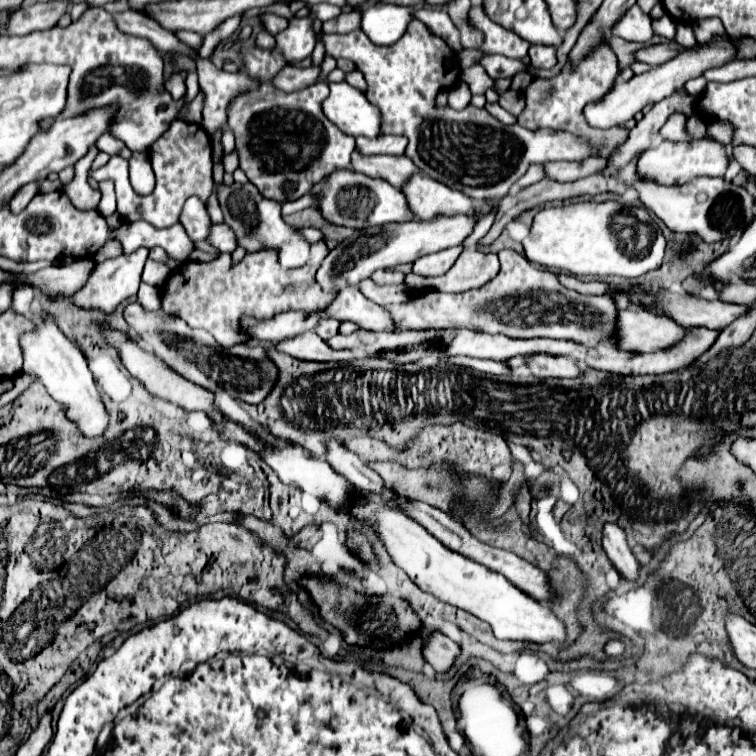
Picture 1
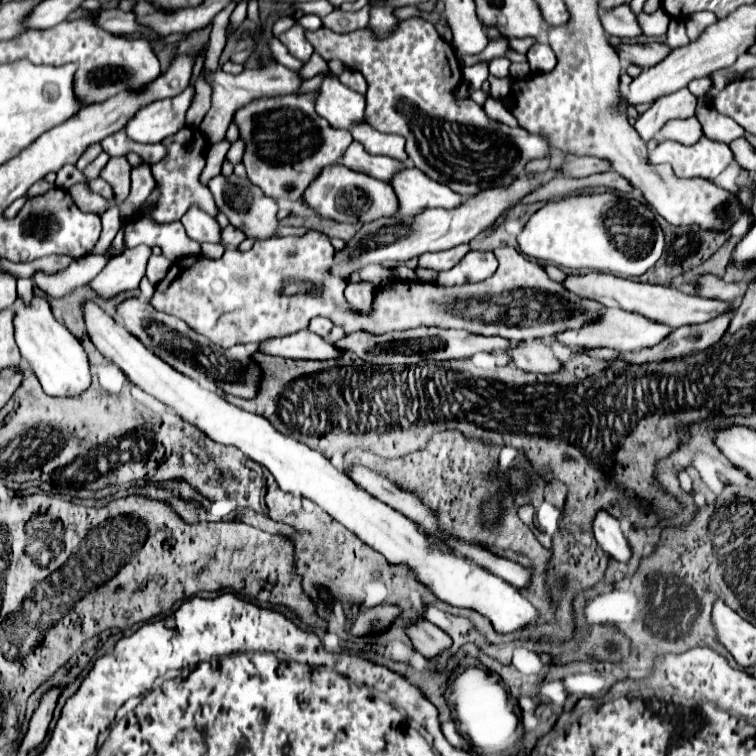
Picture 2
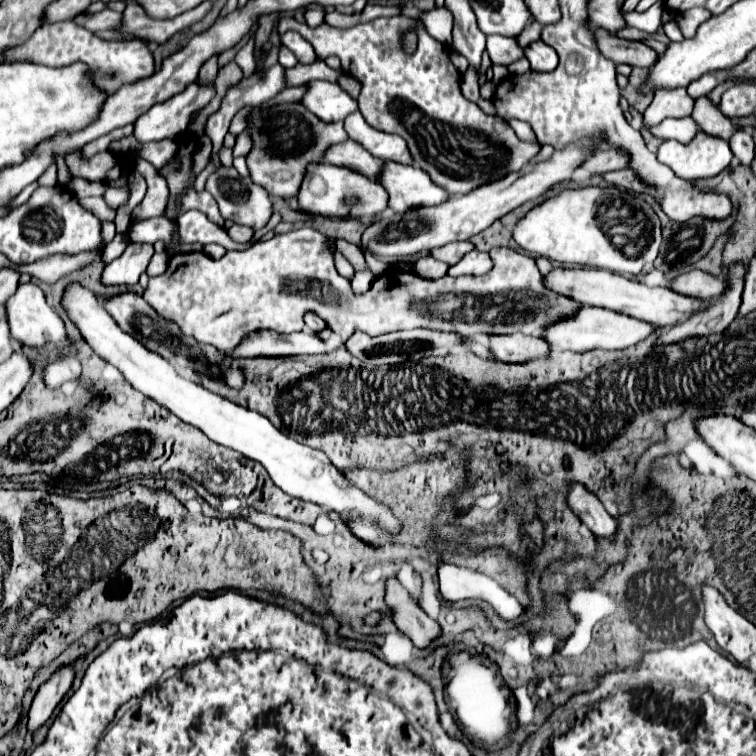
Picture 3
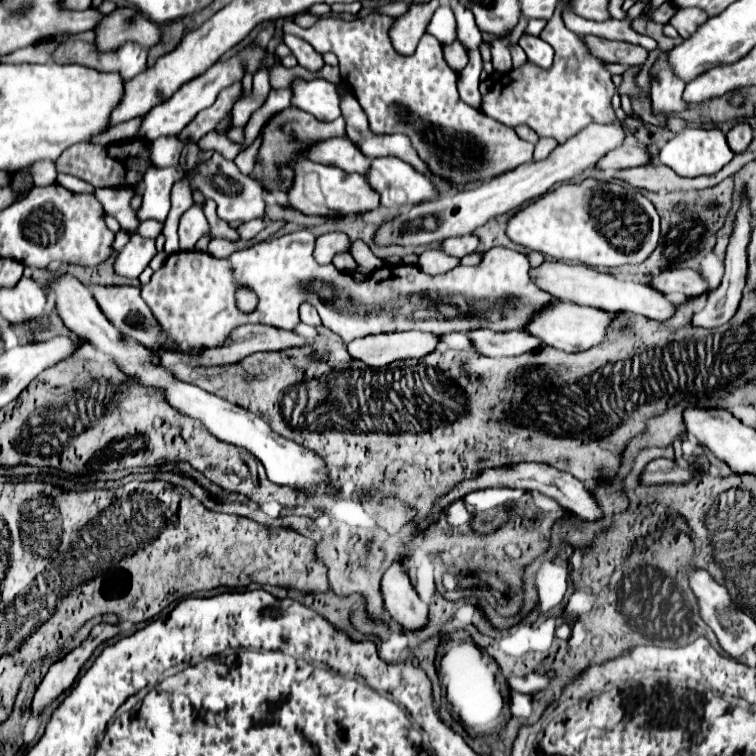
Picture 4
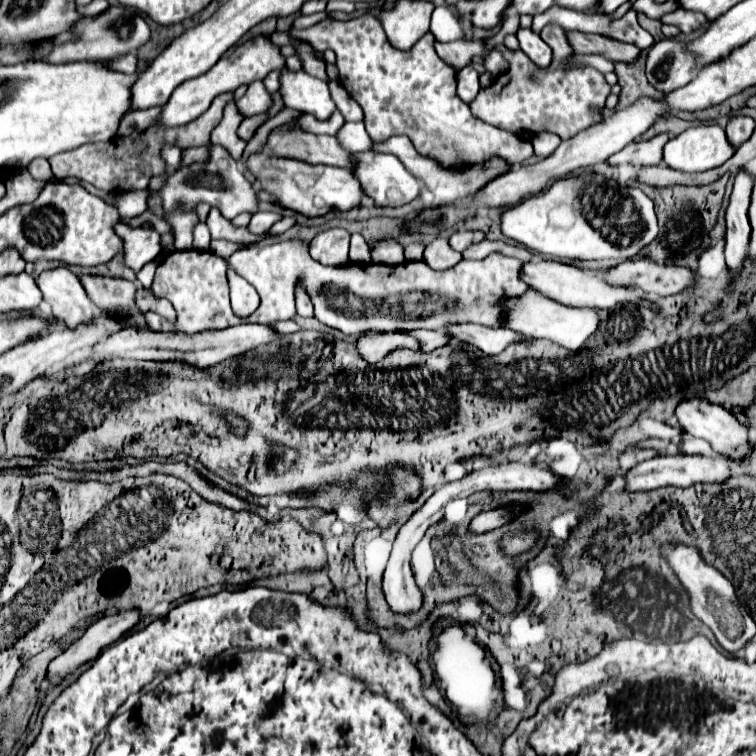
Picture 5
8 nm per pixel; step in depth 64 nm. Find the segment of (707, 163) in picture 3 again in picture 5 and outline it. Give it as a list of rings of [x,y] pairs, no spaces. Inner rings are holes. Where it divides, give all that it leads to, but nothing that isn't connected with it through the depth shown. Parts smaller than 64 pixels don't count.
[[[692,126],[664,146],[664,164],[684,172],[704,172],[722,166],[732,158],[736,148],[728,142],[724,128]]]

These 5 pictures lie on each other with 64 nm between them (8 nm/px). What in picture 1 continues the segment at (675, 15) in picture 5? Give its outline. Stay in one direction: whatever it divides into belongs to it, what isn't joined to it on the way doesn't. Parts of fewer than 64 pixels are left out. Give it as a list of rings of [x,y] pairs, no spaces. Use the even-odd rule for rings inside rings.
[[[712,18],[712,20],[696,20],[696,24],[690,24],[690,26],[694,30],[696,42],[708,42],[712,36],[724,34],[724,26],[716,18]]]

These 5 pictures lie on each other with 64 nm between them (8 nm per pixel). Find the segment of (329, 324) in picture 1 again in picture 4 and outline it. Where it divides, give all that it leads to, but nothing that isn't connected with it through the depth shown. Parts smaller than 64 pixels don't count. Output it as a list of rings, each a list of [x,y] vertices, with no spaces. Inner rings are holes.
[[[302,304],[300,306],[300,320],[308,326],[318,326],[320,324],[320,318],[318,318],[318,312],[310,306],[310,304]]]

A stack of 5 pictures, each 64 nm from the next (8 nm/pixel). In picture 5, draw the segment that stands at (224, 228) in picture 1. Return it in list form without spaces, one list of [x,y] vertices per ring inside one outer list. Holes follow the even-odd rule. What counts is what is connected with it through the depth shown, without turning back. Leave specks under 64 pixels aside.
[[[256,212],[248,224],[248,230],[252,234],[264,234],[268,232],[278,220],[282,218],[282,214],[276,214],[276,212]]]

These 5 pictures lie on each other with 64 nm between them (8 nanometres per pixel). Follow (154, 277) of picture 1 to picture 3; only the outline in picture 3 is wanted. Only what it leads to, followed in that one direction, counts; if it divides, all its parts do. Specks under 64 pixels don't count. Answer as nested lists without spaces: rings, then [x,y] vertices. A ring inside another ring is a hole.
[[[162,252],[162,254],[154,254],[152,256],[152,260],[150,260],[150,264],[148,264],[148,276],[158,276],[160,272],[164,272],[166,270],[166,266],[168,266],[168,254],[166,252]]]

